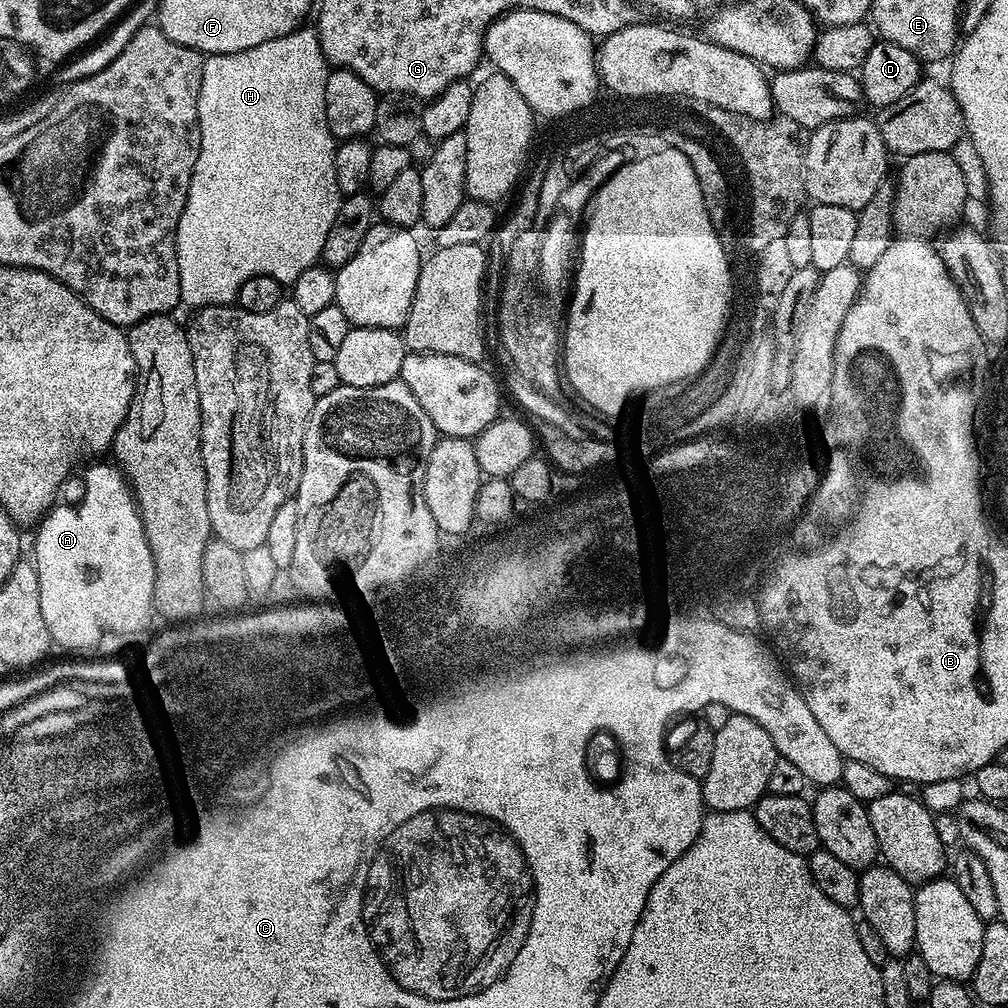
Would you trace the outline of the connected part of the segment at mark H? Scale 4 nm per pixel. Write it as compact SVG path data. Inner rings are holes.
M301 26L282 38L262 42L262 46L250 46L250 50L238 50L230 54L208 56L204 61L202 90L198 94L198 126L200 127L200 149L198 162L194 162L194 174L190 178L190 190L182 218L176 231L176 257L180 279L180 302L186 309L199 310L215 304L231 305L246 278L275 276L280 283L290 286L302 274L302 270L313 267L322 257L322 246L326 246L326 234L338 218L341 195L338 178L334 178L334 154L337 141L330 134L326 122L326 78L330 65L324 59L315 27Z

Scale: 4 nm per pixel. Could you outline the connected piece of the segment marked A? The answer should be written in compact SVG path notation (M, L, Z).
M112 462L94 465L84 476L84 497L81 498L80 504L57 503L39 521L36 530L36 558L34 557L34 565L37 570L38 585L41 591L42 615L46 620L46 627L52 639L52 644L56 648L65 648L68 651L65 653L75 654L77 657L96 656L95 658L112 658L120 654L123 648L132 648L135 644L143 645L149 635L148 627L152 624L152 616L154 617L154 605L152 603L154 598L154 558L150 554L150 546L146 542L146 530L142 526L140 511L136 508L136 499L132 497L132 490L128 487L128 482L124 479L124 474L119 467Z

